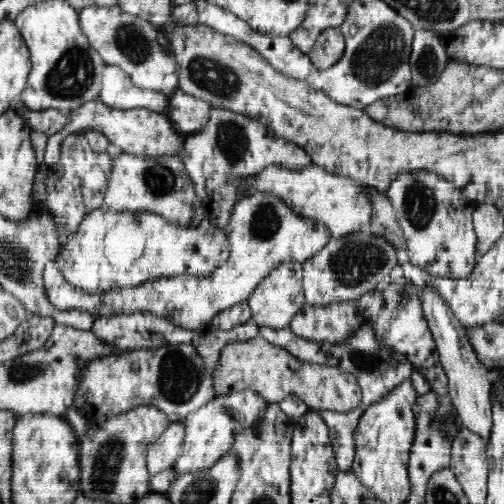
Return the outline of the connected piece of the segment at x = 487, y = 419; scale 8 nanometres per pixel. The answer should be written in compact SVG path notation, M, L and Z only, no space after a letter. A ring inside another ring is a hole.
M425 289L421 296L423 314L430 328L436 351L439 353L439 362L442 364L449 382L449 393L457 412L462 428L466 429L488 442L494 429L492 421L491 373L484 364L480 363L478 355L470 342L466 329L450 311L448 304L442 301L440 294L434 289Z

